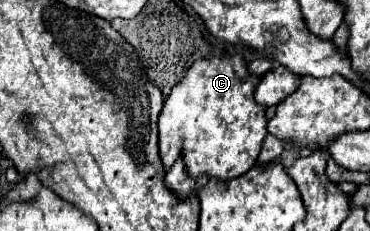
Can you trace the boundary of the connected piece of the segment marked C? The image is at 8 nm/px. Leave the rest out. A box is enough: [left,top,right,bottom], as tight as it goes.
[158,53,266,181]

